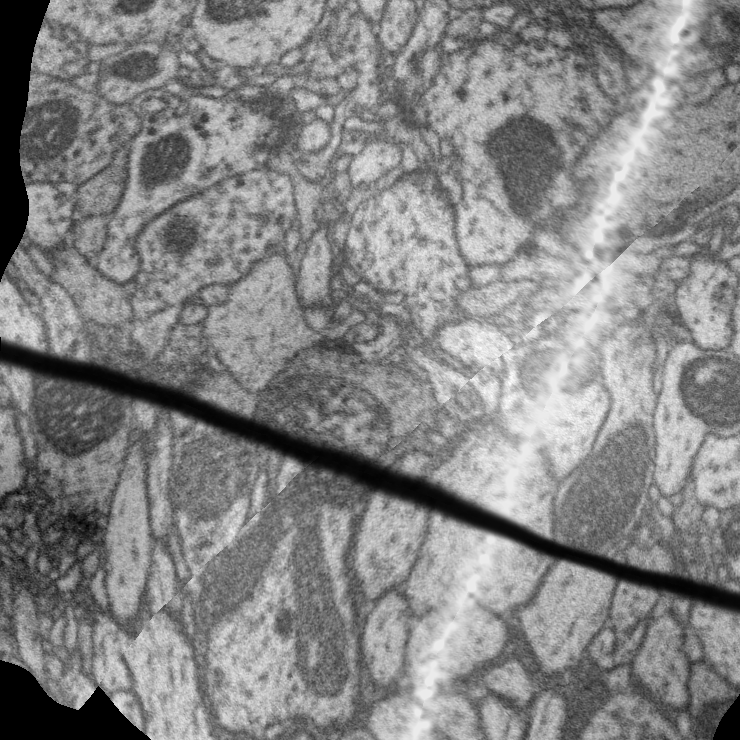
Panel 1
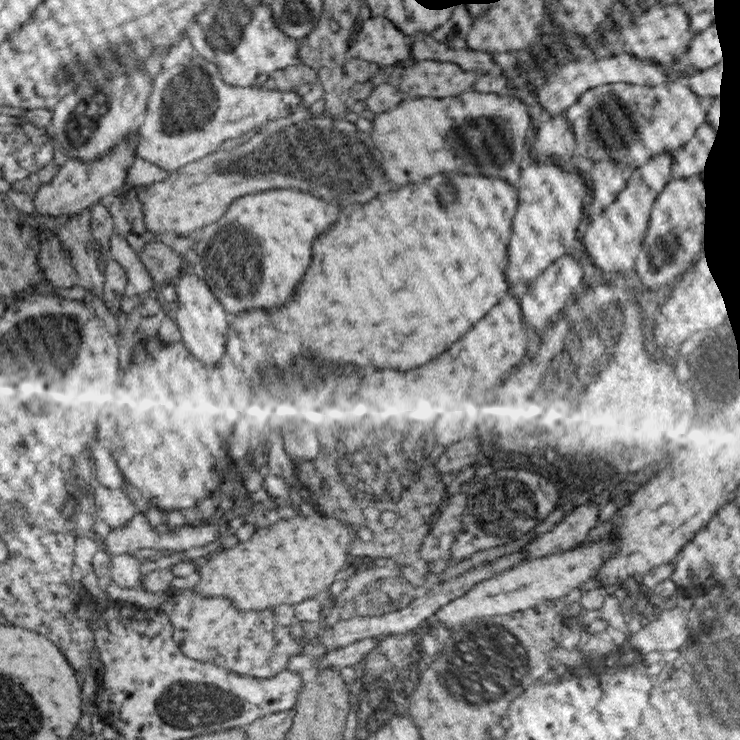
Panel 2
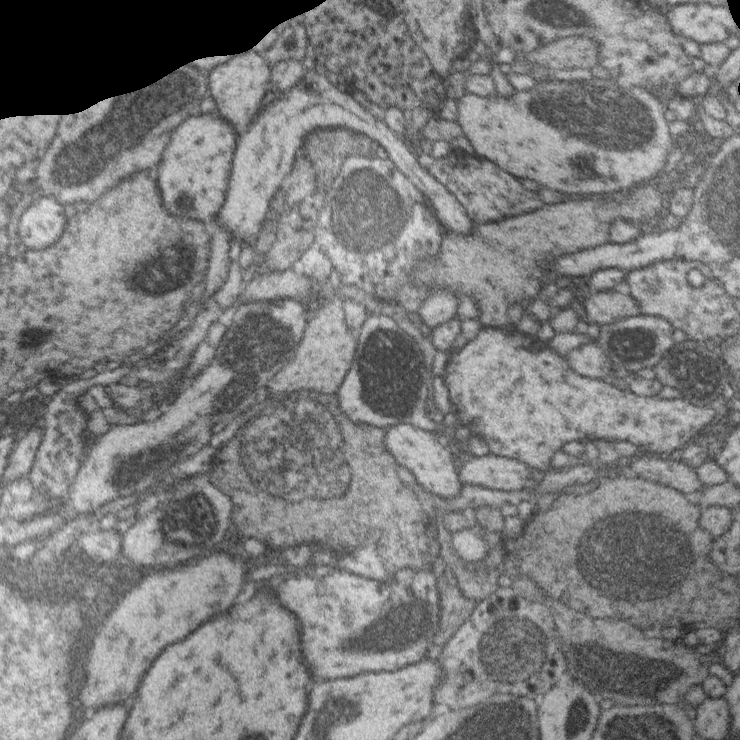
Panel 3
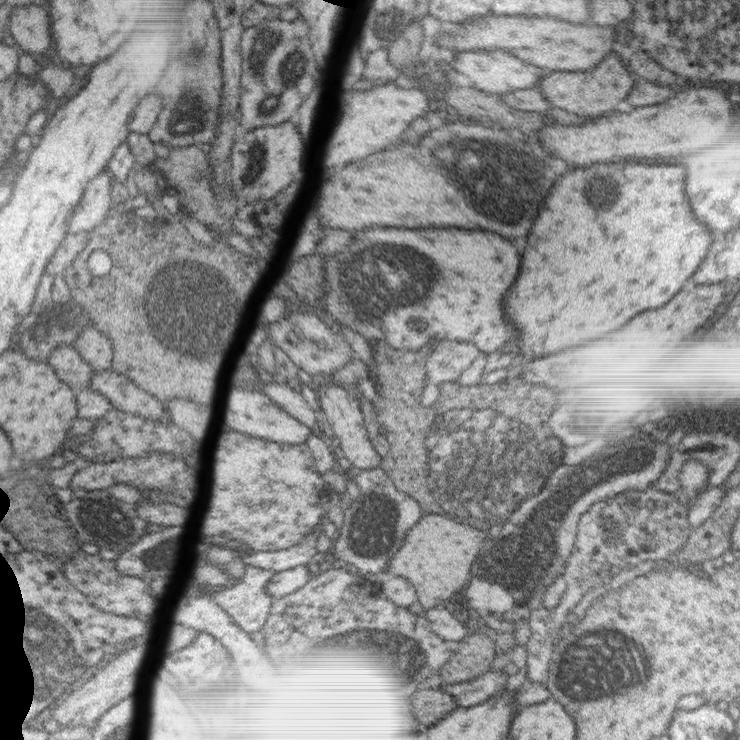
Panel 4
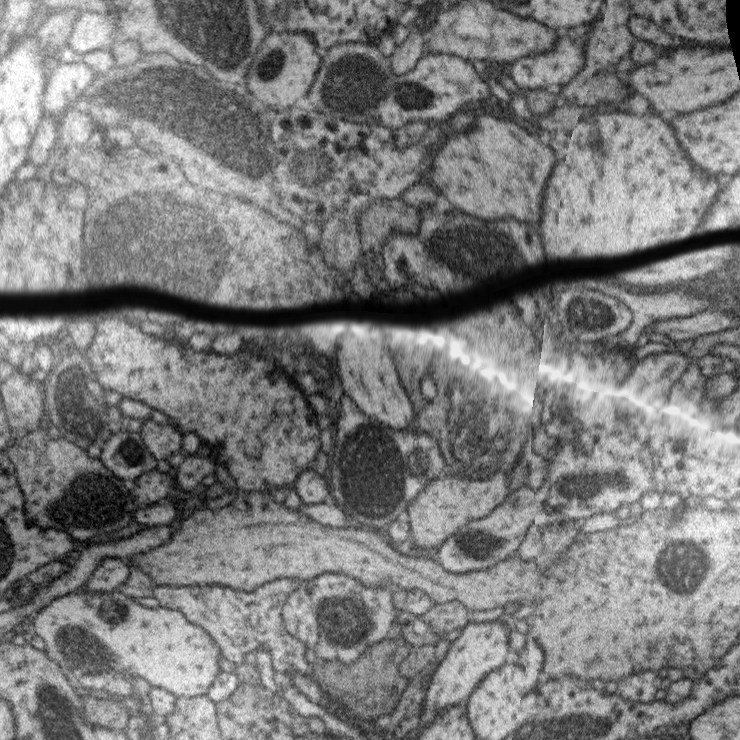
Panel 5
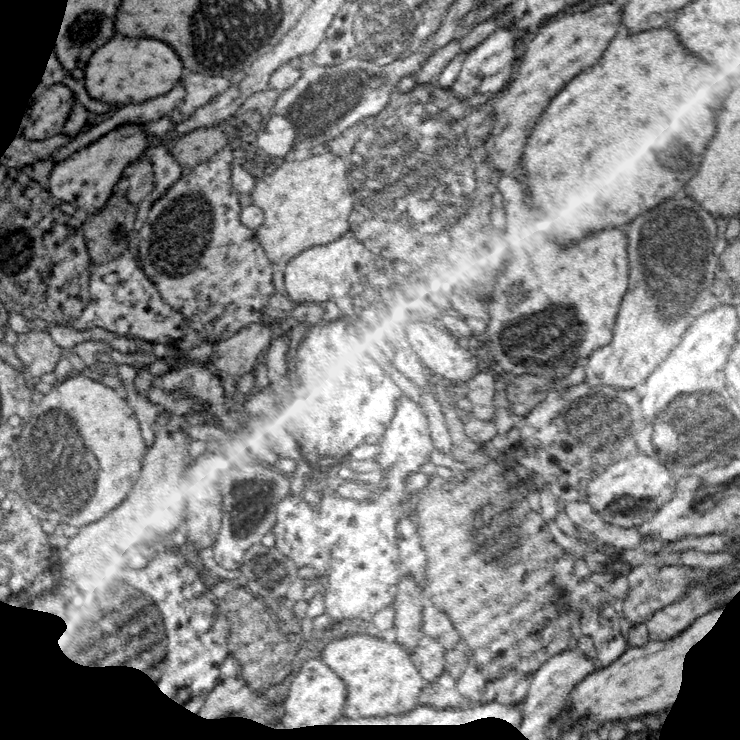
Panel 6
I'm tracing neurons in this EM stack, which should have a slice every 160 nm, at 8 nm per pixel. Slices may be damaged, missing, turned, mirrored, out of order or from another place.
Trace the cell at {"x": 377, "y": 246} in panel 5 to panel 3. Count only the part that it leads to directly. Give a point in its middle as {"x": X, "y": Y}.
{"x": 455, "y": 609}

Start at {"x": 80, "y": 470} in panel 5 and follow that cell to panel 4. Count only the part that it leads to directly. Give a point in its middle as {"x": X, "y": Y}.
{"x": 113, "y": 592}

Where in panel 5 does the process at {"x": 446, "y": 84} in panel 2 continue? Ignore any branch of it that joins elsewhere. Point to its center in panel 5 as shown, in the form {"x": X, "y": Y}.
{"x": 608, "y": 38}

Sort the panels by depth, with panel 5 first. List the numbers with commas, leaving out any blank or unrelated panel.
5, 3, 4, 6, 1, 2

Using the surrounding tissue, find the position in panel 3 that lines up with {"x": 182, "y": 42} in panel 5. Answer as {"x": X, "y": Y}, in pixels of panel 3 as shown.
{"x": 647, "y": 732}

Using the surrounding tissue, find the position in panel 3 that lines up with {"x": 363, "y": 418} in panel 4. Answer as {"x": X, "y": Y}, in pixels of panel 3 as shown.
{"x": 426, "y": 484}

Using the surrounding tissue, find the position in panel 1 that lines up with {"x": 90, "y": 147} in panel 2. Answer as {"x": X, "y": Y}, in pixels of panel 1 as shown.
{"x": 729, "y": 287}

